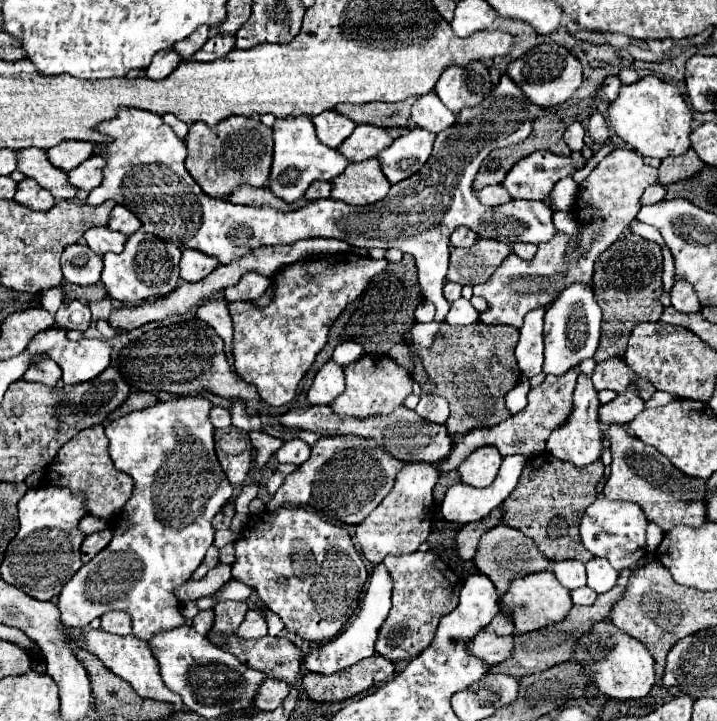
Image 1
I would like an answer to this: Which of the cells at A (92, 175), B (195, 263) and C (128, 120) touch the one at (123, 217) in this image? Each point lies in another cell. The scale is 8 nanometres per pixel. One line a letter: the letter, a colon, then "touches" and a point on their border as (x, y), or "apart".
A: apart
B: apart
C: touches (132, 212)

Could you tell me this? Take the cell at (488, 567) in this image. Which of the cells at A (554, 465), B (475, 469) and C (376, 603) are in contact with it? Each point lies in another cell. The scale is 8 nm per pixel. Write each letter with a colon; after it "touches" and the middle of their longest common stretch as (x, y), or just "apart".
A: touches (528, 537)
B: apart
C: apart

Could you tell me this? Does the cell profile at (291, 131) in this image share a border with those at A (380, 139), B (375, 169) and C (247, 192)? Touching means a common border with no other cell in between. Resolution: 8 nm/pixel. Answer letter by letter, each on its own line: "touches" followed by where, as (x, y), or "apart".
A: touches (343, 155)
B: touches (340, 173)
C: touches (280, 197)

